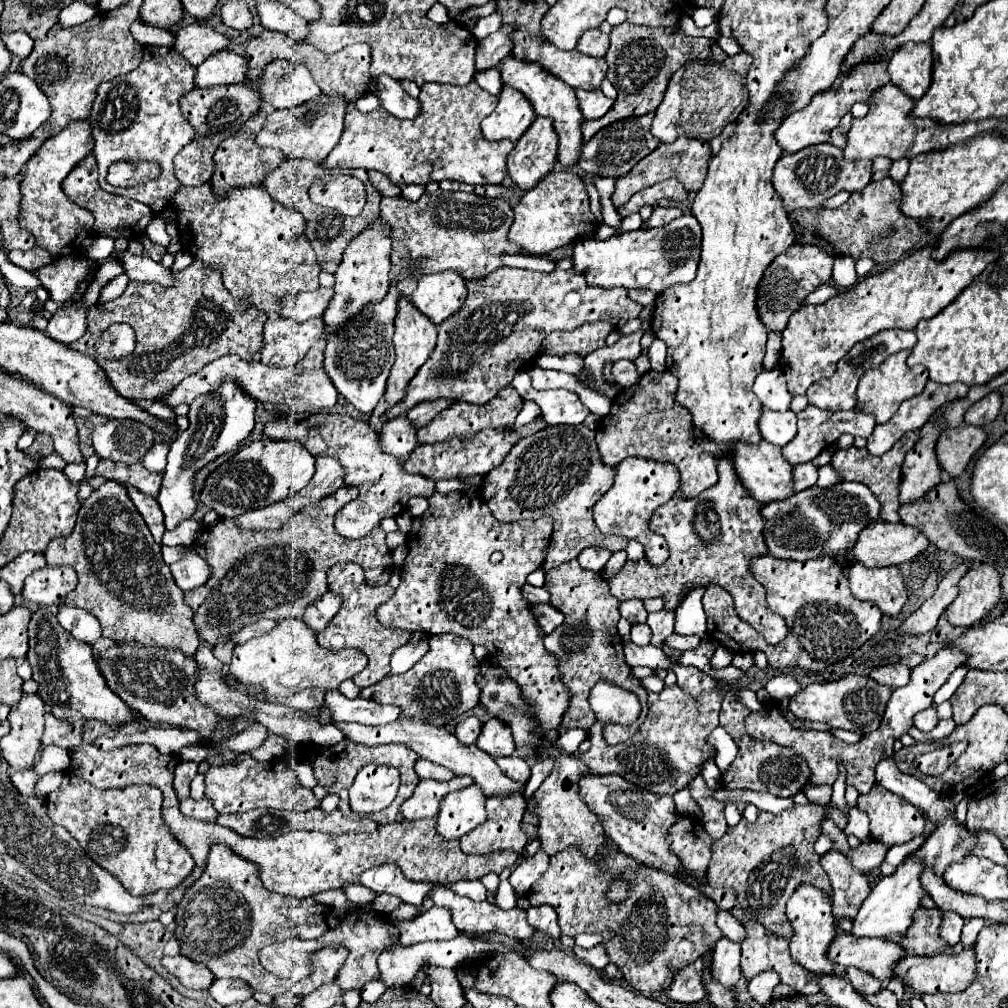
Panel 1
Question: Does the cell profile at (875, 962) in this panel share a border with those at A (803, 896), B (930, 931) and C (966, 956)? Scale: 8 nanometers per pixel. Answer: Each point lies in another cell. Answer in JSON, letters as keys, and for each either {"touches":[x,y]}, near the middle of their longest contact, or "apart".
{"A":{"touches":[829,956]},"B":{"touches":[899,943]},"C":{"touches":[897,964]}}

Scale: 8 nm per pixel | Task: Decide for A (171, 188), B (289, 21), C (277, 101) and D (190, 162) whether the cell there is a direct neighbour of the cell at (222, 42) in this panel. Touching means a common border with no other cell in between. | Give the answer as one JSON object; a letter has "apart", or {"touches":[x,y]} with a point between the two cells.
{"A":{"touches":[184,57]},"B":"apart","C":"apart","D":"apart"}

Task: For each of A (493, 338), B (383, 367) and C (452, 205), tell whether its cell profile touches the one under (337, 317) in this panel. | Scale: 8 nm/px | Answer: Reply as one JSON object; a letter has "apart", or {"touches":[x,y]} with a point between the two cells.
{"A":"apart","B":{"touches":[361,308]},"C":{"touches":[391,240]}}

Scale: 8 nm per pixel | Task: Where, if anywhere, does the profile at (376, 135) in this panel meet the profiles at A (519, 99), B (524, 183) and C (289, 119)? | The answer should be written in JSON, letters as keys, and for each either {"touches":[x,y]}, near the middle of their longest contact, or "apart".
{"A":{"touches":[485,118]},"B":{"touches":[508,158]},"C":{"touches":[340,135]}}

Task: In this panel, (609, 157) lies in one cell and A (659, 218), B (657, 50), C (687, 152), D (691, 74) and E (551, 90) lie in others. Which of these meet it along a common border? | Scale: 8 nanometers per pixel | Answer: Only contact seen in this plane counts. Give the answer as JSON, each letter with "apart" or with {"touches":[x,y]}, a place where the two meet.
{"A":"apart","B":{"touches":[617,121]},"C":{"touches":[638,161]},"D":{"touches":[651,132]},"E":{"touches":[580,155]}}

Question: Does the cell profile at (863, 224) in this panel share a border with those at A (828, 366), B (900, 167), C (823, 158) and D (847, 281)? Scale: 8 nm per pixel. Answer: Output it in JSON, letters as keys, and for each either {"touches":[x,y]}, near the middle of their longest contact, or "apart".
{"A":{"touches":[899,261]},"B":{"touches":[893,179]},"C":{"touches":[804,208]},"D":{"touches":[846,255]}}

